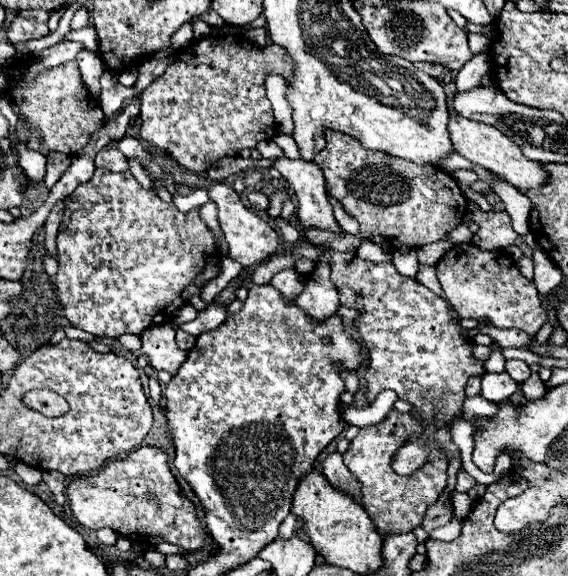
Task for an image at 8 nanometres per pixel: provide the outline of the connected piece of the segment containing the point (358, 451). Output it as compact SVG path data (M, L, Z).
M392 408L382 422L362 428L360 434L350 442L350 448L344 452L344 464L362 484L364 510L368 512L368 516L382 534L408 532L420 526L428 502L432 504L432 500L436 500L436 496L446 488L448 460L440 454L438 460L424 464L410 476L400 476L392 470L392 460L396 452L406 444L406 440L422 434L422 430L424 426L418 424L418 420L412 414L402 414L396 408Z

